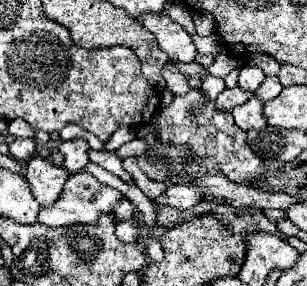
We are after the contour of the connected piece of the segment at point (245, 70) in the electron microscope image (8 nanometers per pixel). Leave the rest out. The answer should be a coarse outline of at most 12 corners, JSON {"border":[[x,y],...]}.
{"border":[[259,66],[239,70],[239,86],[255,92],[265,80]]}

